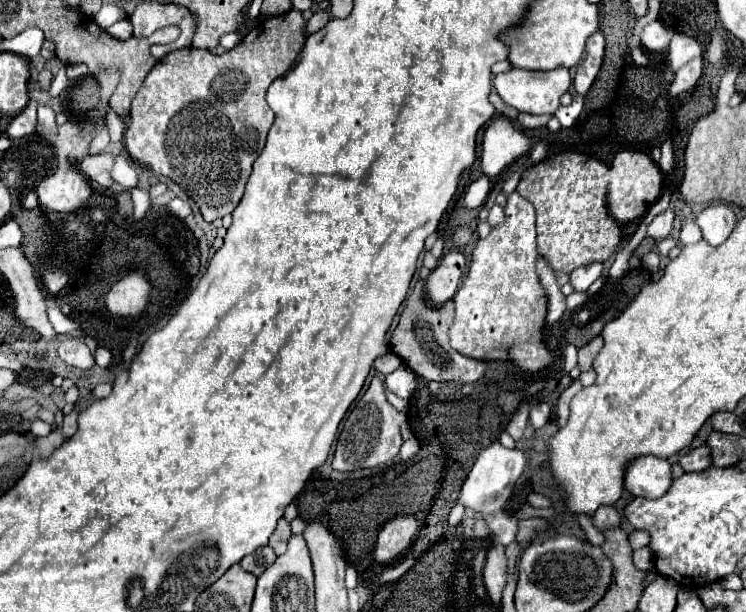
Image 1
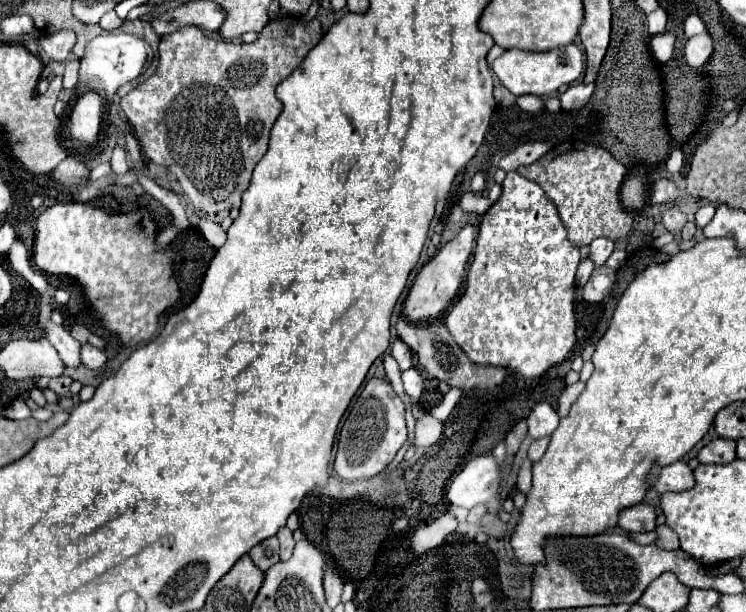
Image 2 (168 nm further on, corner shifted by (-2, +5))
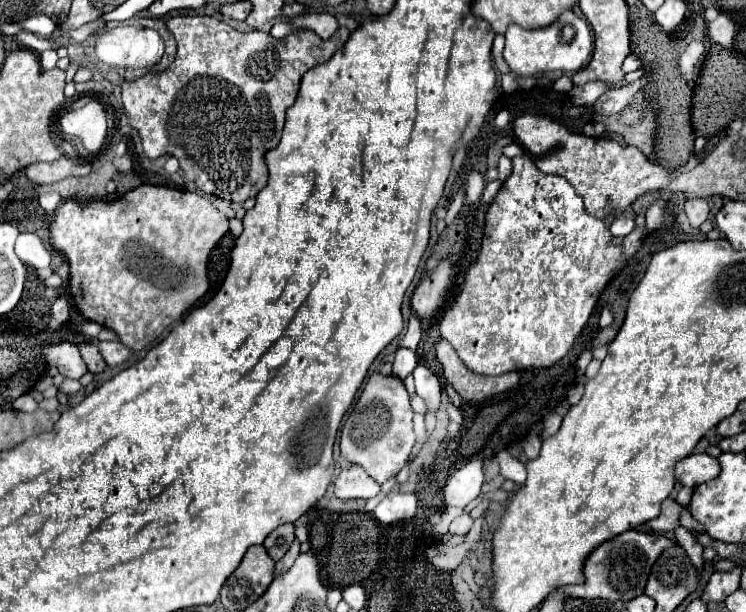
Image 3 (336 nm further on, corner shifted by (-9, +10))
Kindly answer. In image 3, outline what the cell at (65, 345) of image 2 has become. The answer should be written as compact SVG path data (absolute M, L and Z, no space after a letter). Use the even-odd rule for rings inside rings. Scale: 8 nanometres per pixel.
M81 343L79 351L81 351L81 355L83 355L83 359L85 359L91 373L103 373L105 371L107 365L105 365L105 361L103 361L103 357L101 357L95 343Z

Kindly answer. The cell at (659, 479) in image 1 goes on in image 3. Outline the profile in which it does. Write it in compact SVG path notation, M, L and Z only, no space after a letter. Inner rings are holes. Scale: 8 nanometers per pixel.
M693 453L677 463L675 467L677 481L681 481L685 487L695 487L705 481L711 481L719 475L719 461L707 453Z

